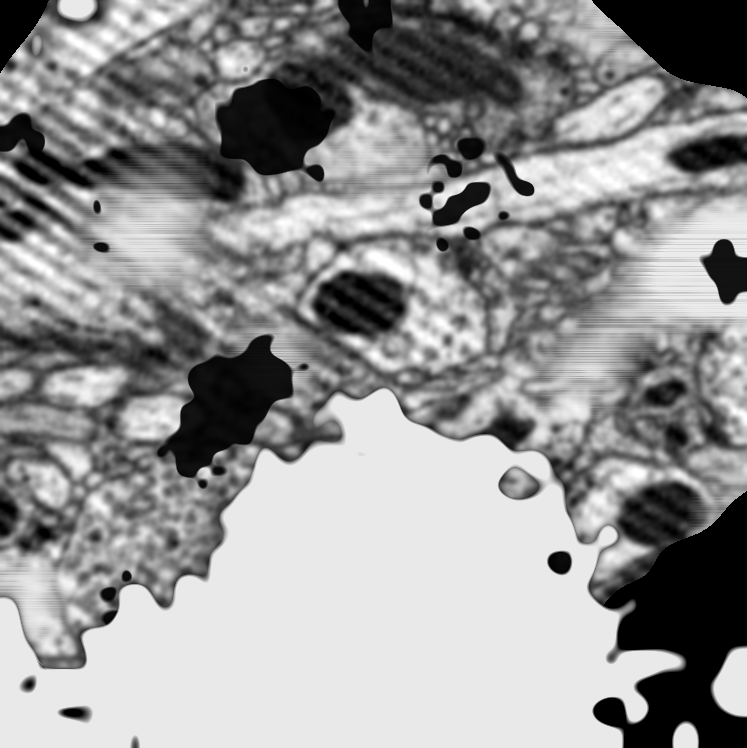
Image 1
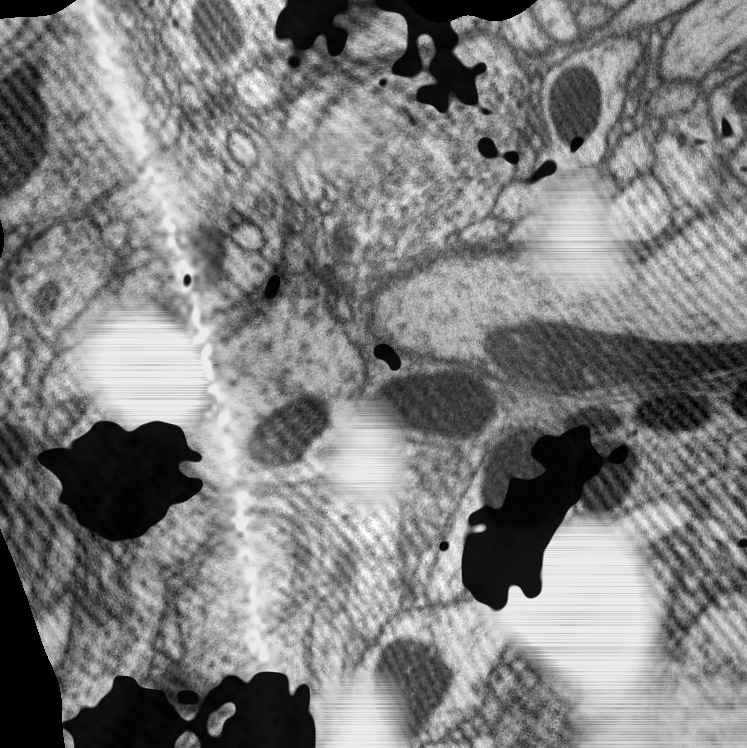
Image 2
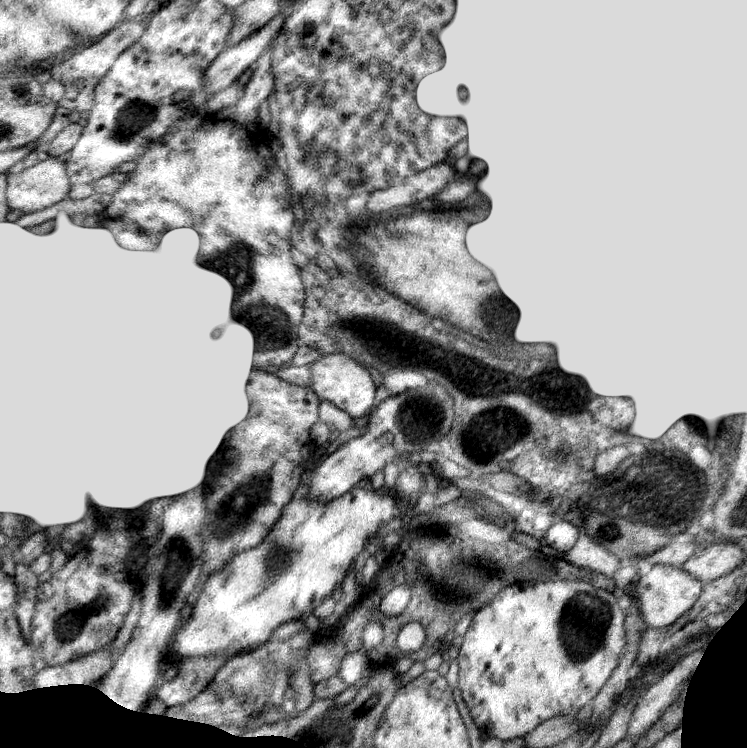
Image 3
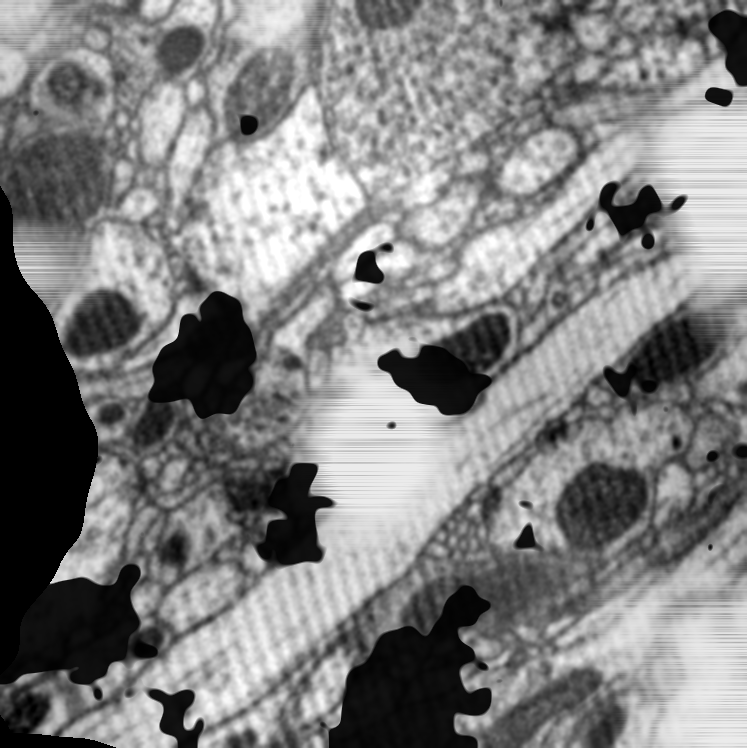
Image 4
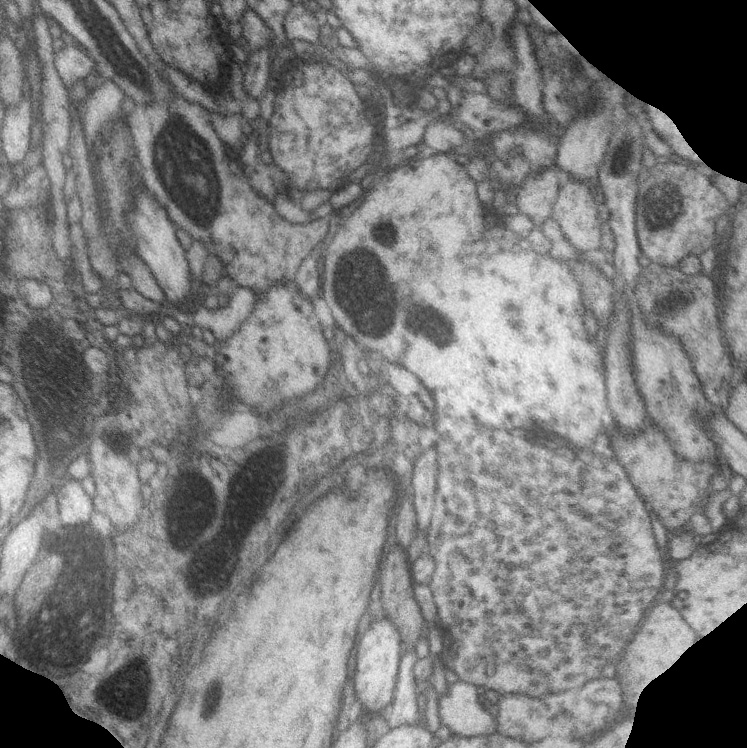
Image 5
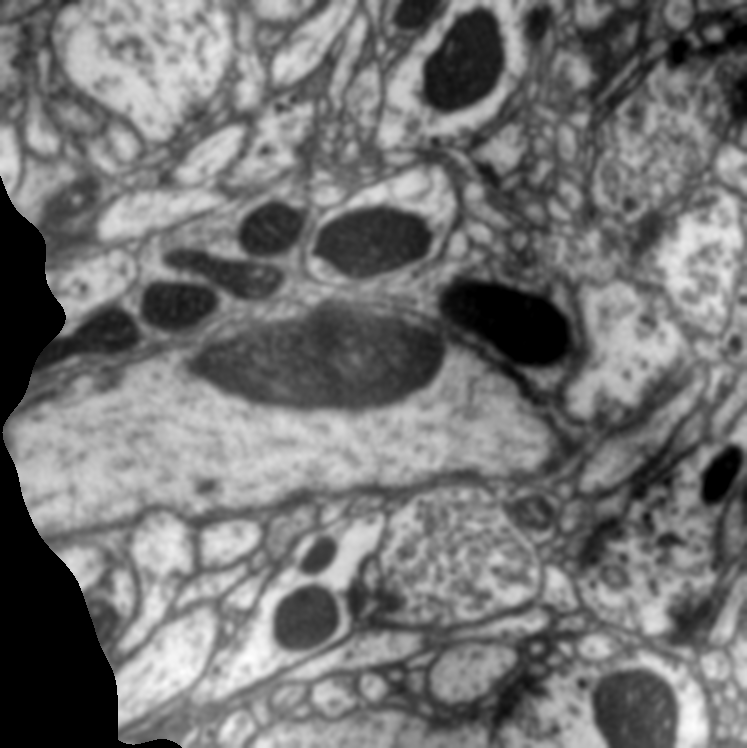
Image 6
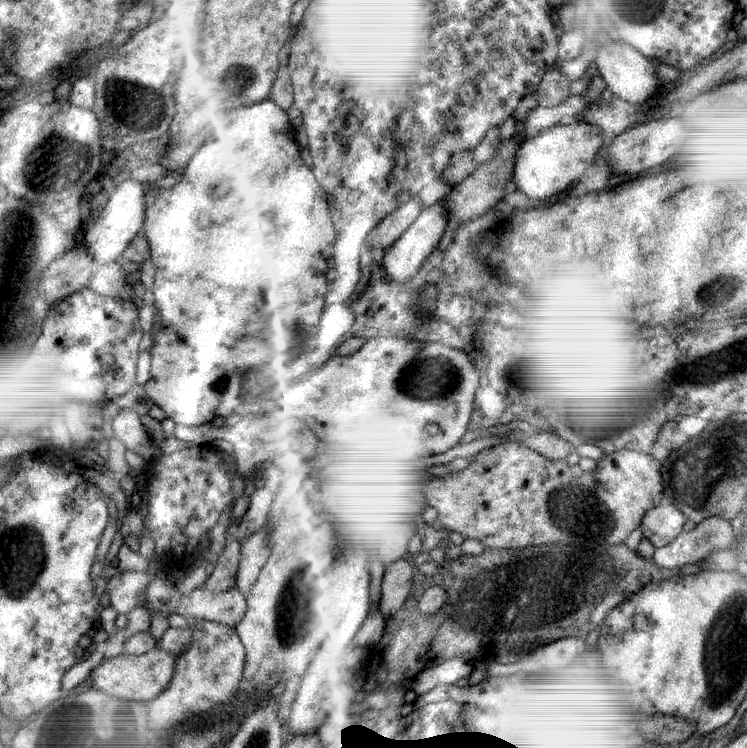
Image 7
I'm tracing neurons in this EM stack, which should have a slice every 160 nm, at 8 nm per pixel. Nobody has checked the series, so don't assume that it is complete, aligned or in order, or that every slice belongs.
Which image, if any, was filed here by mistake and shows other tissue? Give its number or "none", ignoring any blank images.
none

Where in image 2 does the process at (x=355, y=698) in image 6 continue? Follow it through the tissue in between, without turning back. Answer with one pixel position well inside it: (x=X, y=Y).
(x=556, y=18)

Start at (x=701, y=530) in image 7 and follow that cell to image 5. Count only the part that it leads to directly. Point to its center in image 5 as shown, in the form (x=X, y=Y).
(x=21, y=546)

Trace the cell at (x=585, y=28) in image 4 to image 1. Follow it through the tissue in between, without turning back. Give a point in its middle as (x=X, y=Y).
(x=52, y=488)

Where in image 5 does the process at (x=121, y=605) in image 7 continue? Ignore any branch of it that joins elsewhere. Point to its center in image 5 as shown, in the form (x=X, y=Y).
(x=299, y=24)

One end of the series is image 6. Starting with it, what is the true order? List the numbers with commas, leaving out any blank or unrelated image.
6, 2, 3, 5, 7, 1, 4

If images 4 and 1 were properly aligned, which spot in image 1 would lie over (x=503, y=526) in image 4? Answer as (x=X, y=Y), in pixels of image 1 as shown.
(x=421, y=131)

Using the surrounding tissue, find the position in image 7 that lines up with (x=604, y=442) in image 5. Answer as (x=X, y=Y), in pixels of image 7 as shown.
(x=267, y=89)

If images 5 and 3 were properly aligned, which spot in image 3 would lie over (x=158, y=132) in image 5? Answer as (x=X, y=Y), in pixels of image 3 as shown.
(x=206, y=566)

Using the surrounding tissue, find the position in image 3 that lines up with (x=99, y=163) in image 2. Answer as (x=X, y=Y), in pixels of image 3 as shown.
(x=53, y=30)

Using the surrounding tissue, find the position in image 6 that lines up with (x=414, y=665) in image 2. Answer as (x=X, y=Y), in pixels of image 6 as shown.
(x=462, y=84)

